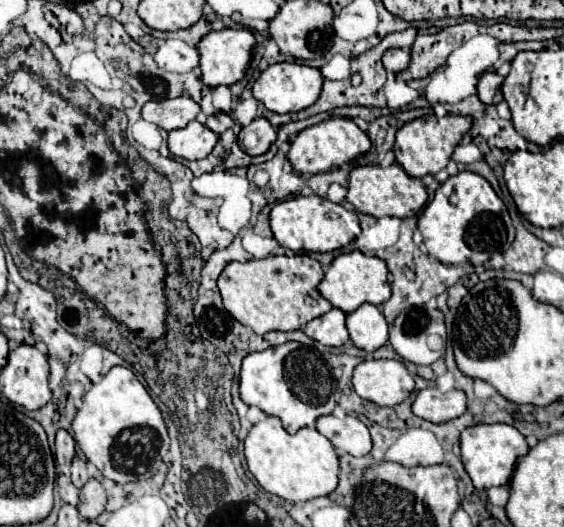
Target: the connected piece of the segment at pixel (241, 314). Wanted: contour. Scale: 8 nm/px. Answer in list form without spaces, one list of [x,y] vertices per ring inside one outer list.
[[[275,255],[247,263],[229,263],[221,271],[217,287],[225,311],[245,327],[263,335],[269,331],[303,329],[311,319],[331,311],[333,305],[317,291],[323,277],[325,273],[319,261],[309,255]]]

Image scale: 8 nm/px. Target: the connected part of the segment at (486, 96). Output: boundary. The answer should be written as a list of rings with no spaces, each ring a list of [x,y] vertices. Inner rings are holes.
[[[487,71],[481,75],[479,85],[477,85],[477,95],[485,105],[495,105],[503,99],[501,95],[501,85],[503,85],[503,77],[497,75],[495,71]]]

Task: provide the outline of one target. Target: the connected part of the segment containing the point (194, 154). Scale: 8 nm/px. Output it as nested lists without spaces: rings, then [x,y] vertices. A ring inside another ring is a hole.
[[[191,121],[187,127],[171,131],[167,143],[171,155],[179,159],[205,159],[217,145],[217,135],[199,121]]]

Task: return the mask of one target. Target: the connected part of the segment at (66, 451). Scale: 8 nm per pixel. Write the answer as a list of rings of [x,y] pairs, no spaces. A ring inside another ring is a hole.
[[[59,429],[55,439],[55,459],[59,465],[69,465],[73,457],[75,457],[75,441],[67,431]]]

